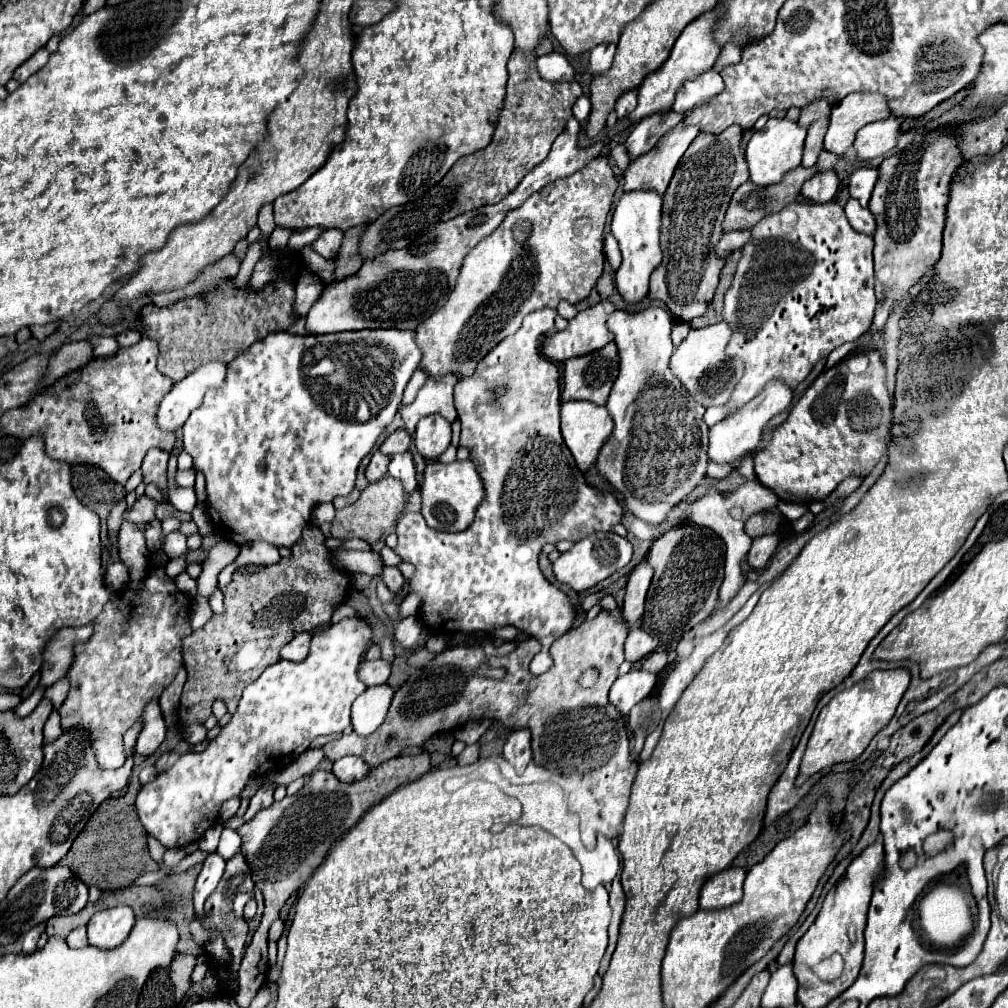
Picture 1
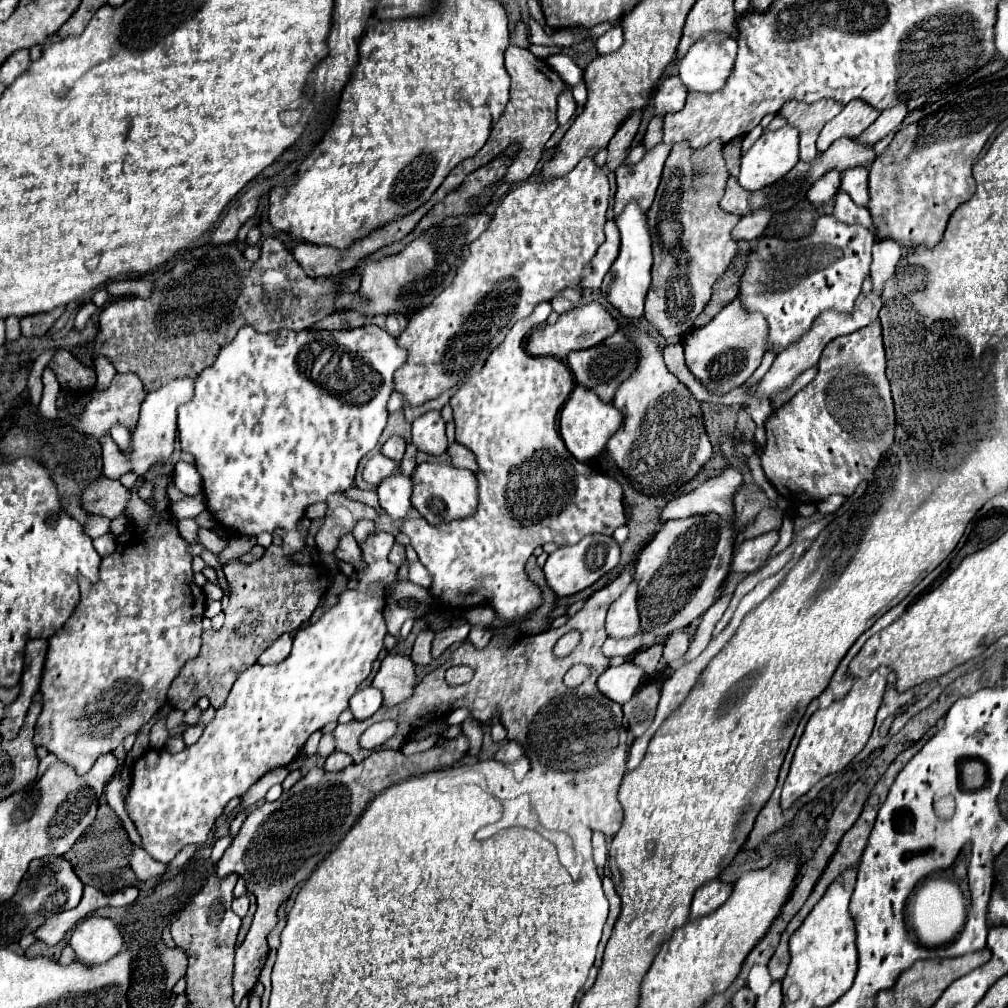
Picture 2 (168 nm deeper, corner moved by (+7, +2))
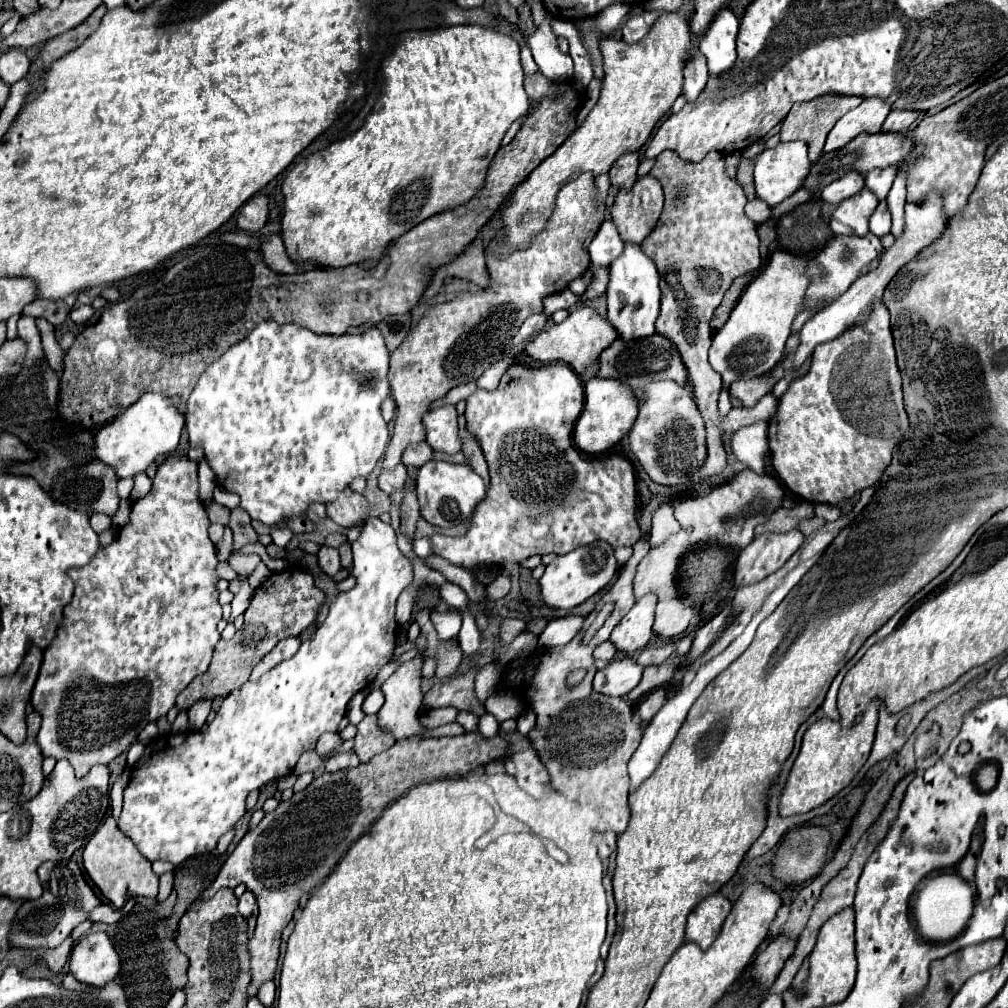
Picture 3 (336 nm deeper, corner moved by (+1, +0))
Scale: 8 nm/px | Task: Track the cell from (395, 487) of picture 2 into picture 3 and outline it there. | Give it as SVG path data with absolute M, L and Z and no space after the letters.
M369 518L361 528L359 538L353 542L351 574L357 584L349 592L339 592L331 604L325 622L317 632L301 642L299 652L277 664L257 682L245 682L239 690L231 692L215 720L205 732L169 734L145 746L143 756L131 774L125 788L125 802L119 816L119 830L131 838L137 850L151 862L167 860L181 864L183 860L209 854L215 850L217 840L235 828L245 816L245 798L251 790L279 780L293 772L299 756L313 750L323 732L339 732L339 722L347 712L349 700L363 690L381 666L385 666L395 650L395 602L399 594L413 582L413 566L409 558L397 548L395 530L379 518Z

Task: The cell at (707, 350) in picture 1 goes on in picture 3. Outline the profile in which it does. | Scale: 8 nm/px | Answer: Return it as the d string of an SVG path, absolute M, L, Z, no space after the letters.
M777 250L763 274L743 292L743 298L733 308L727 324L715 332L709 348L709 362L713 370L721 374L723 386L731 386L731 382L739 378L749 380L769 374L775 364L781 362L785 342L791 334L791 324L805 306L805 292L809 288L807 268L809 260Z

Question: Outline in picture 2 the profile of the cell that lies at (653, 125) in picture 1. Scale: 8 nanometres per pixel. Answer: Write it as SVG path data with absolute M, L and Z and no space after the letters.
M669 76L661 82L661 86L657 88L657 92L653 94L653 110L655 116L665 116L669 112L681 110L685 106L685 98L687 92L681 86L677 76Z

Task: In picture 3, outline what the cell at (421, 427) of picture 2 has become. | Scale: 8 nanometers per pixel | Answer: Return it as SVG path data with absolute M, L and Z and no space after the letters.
M439 406L425 414L423 424L427 426L427 442L437 452L455 454L461 450L459 438L459 424L457 424L457 410L455 406Z

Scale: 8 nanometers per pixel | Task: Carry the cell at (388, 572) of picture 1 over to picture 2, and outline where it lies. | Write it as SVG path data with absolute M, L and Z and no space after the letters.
M395 544L395 546L393 546L393 550L391 550L391 554L389 554L389 562L391 562L393 566L401 568L401 566L407 562L407 558L405 558L405 546Z

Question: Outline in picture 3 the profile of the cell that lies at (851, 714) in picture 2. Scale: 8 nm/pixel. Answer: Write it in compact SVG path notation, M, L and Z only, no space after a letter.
M871 700L861 722L857 722L851 728L841 728L839 722L829 720L829 718L821 718L813 726L809 726L803 736L799 756L781 792L779 814L785 818L795 816L795 814L805 814L825 804L829 798L833 798L845 786L849 786L855 774L865 764L865 760L869 758L869 752L875 740L875 726L877 726L877 700Z

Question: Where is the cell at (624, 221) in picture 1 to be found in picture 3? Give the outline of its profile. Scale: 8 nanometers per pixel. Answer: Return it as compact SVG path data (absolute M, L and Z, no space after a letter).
M627 244L623 254L611 262L611 280L607 288L607 320L613 324L623 342L655 334L659 298L659 274L653 260L643 256L637 244Z

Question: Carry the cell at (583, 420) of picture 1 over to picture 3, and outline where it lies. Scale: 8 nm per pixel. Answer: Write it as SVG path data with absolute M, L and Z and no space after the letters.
M611 378L587 380L583 412L575 424L573 440L587 454L601 454L609 450L613 444L617 444L631 430L637 416L639 416L639 402L633 396L631 388L627 388L627 384L623 386L621 382Z

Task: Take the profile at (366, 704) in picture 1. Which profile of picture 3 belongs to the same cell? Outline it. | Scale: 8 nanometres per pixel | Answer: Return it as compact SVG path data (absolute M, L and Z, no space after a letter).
M373 690L365 702L363 702L363 712L365 714L377 714L379 708L383 706L383 692L381 690Z

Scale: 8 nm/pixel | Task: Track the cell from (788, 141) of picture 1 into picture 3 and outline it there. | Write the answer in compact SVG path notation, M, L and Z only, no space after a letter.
M785 142L773 150L761 152L755 160L757 196L761 200L765 200L771 208L775 204L781 204L785 198L789 198L791 194L795 194L803 186L803 180L807 178L809 168L811 168L811 162L807 158L807 144L805 142Z

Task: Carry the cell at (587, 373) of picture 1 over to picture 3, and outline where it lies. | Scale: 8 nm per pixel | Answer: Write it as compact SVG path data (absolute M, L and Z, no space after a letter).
M653 334L653 336L647 336L647 338L639 338L639 340L633 340L633 342L627 342L623 344L619 338L601 354L599 358L601 362L601 370L599 370L599 376L601 378L615 378L623 384L629 384L635 392L635 396L639 400L643 400L643 388L645 388L645 370L647 370L647 384L653 382L653 380L663 380L663 378L669 378L669 380L675 380L677 384L683 384L683 386L689 386L689 376L687 376L687 368L679 356L679 352L675 350L675 344L671 344L671 340L667 340L665 336L659 336L659 334Z

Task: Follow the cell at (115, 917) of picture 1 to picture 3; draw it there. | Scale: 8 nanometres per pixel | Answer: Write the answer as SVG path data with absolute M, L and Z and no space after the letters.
M91 932L79 938L69 956L69 972L77 982L105 986L119 972L119 956L105 932Z

